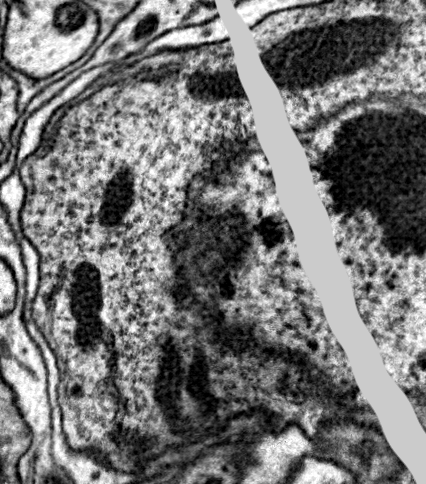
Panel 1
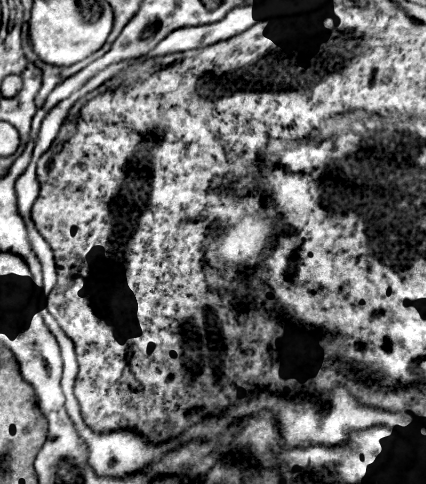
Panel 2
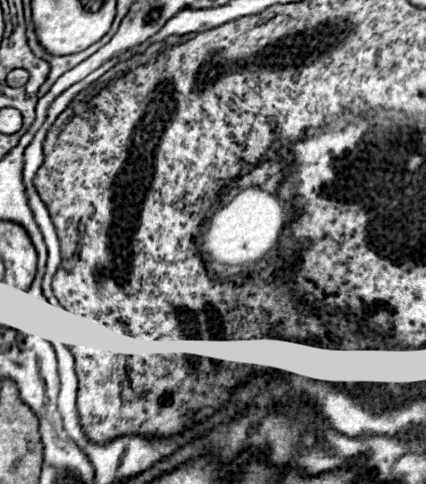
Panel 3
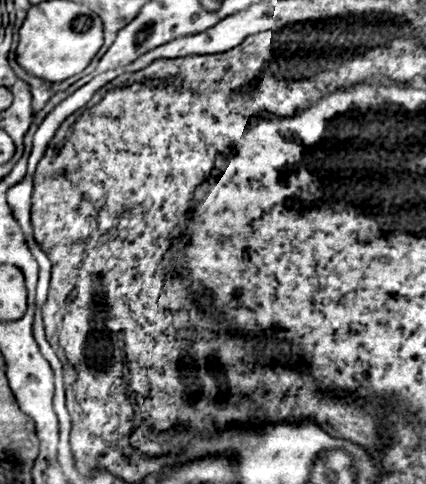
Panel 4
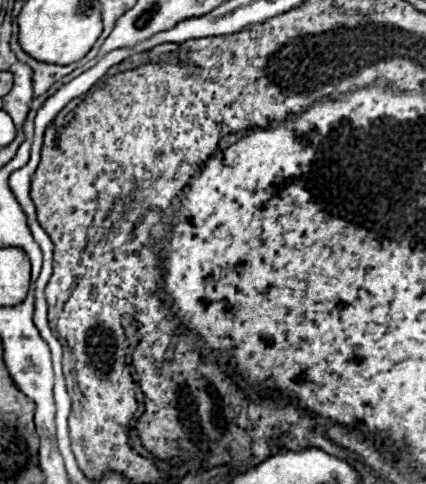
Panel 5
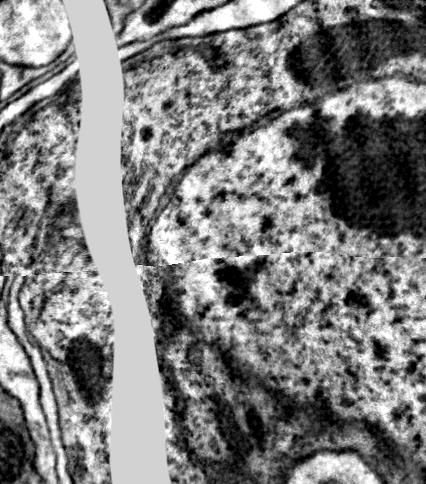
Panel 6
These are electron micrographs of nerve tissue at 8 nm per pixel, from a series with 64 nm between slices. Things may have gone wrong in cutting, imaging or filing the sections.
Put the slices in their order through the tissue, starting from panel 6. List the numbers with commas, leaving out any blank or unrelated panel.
6, 5, 4, 1, 2, 3

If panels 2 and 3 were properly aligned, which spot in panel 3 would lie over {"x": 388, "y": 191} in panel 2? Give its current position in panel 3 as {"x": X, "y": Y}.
{"x": 389, "y": 184}

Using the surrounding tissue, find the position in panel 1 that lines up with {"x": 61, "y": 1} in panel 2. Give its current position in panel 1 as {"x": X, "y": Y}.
{"x": 39, "y": 11}

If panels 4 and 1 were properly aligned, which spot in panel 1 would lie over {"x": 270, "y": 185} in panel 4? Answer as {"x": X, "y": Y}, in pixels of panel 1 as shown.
{"x": 249, "y": 208}

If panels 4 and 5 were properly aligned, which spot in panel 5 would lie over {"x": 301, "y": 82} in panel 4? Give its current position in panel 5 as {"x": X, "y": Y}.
{"x": 297, "y": 97}

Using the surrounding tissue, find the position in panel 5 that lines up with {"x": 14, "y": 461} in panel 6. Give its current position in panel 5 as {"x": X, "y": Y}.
{"x": 21, "y": 458}

